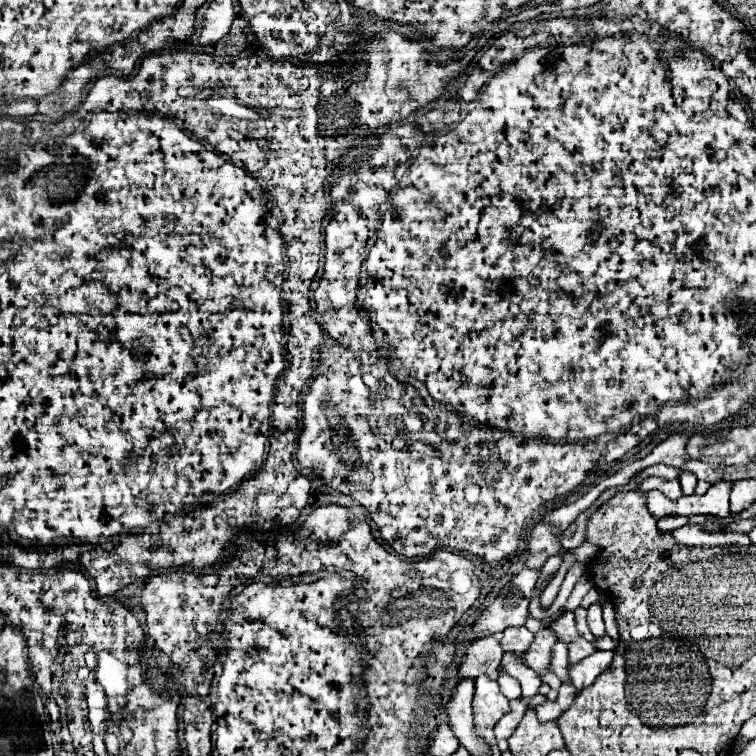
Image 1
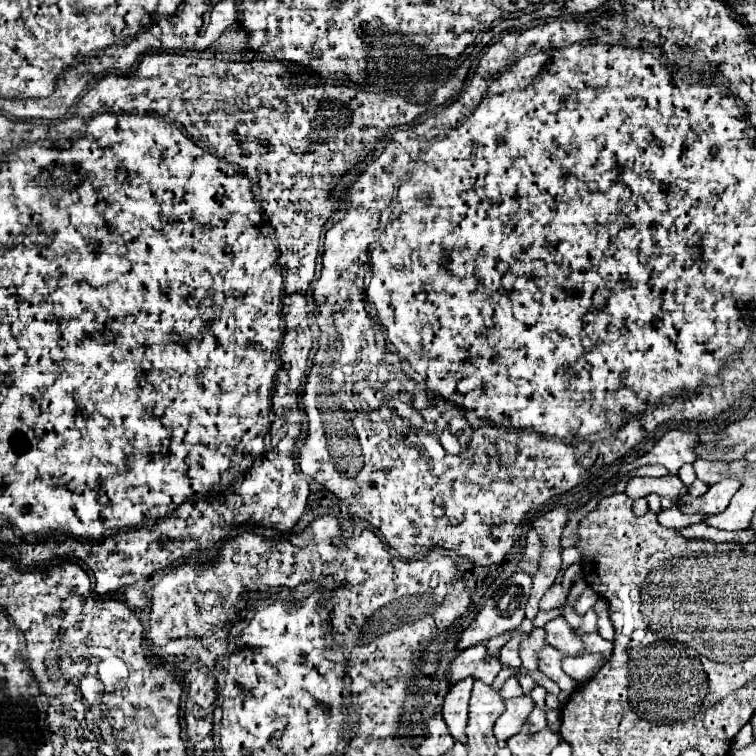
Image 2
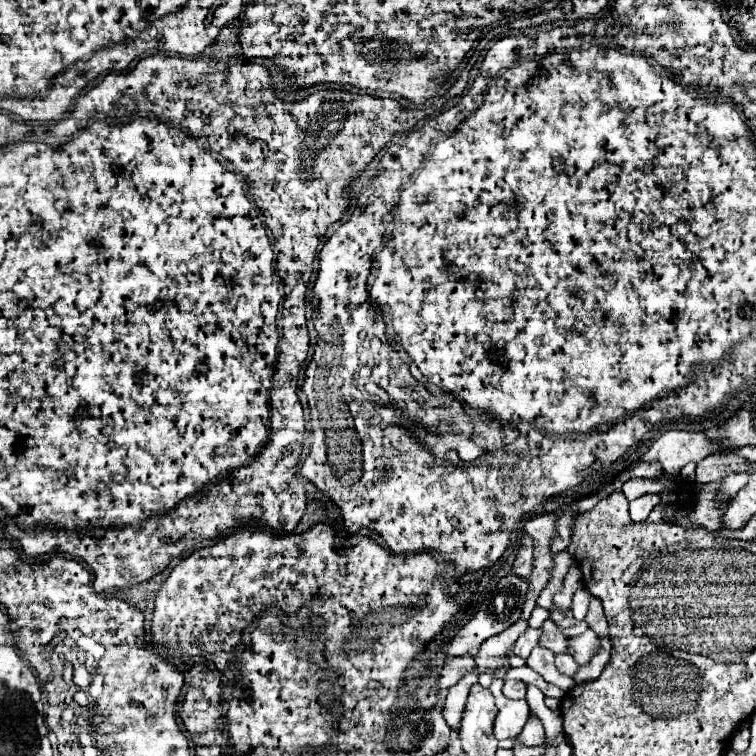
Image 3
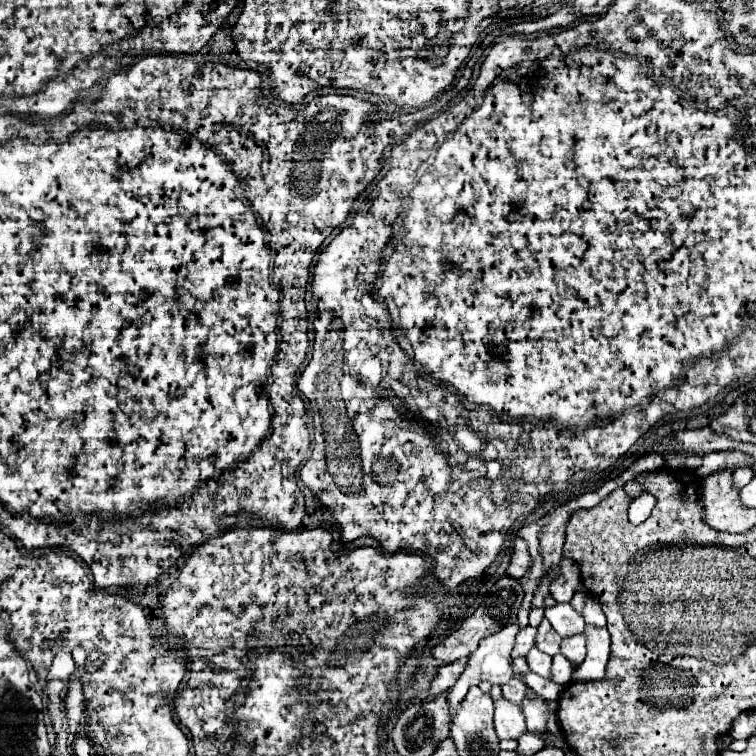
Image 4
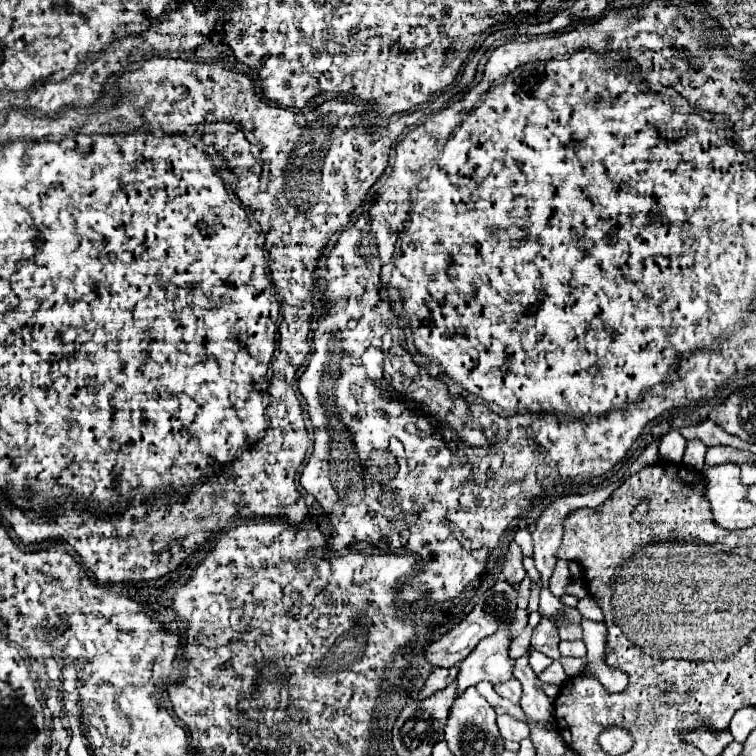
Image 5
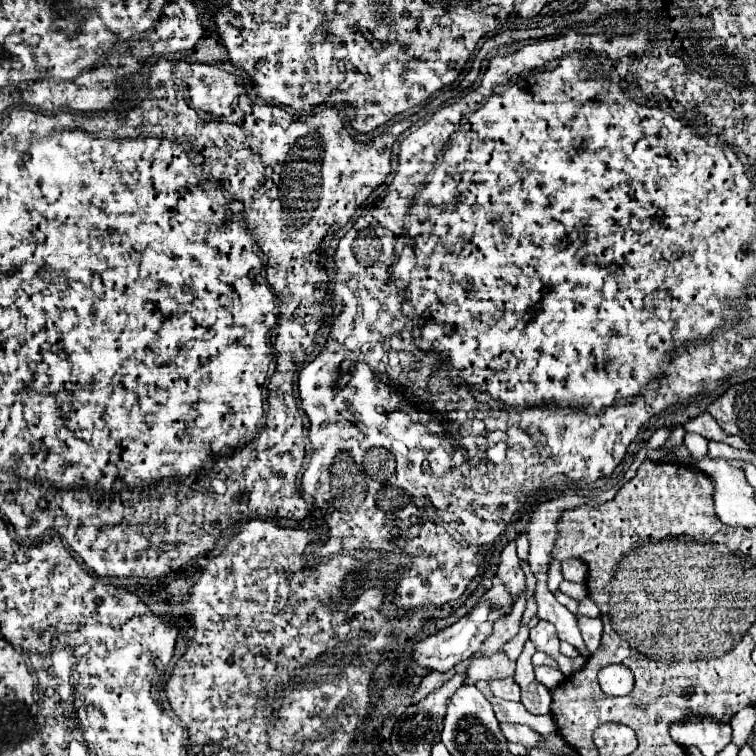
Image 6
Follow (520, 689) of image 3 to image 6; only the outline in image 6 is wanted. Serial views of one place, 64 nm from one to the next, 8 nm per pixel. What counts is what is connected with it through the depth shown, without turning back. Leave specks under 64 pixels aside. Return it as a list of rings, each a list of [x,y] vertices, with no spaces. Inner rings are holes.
[[[502,678],[502,680],[488,680],[490,690],[496,698],[502,700],[520,700],[520,686],[514,682],[514,678]]]

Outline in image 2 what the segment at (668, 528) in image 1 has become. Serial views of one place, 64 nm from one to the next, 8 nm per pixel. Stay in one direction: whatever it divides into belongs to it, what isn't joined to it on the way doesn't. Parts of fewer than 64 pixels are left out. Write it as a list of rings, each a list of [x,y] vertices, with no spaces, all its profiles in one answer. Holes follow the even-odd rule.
[[[662,500],[662,510],[658,514],[658,520],[666,528],[680,530],[680,528],[686,528],[686,526],[692,526],[698,522],[706,522],[706,516],[704,514],[684,514],[678,510],[678,506],[674,506],[674,502]]]

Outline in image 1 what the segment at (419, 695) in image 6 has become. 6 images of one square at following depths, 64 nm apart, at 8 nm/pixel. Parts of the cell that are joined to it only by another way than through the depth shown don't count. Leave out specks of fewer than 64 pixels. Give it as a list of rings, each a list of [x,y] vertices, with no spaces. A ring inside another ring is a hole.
[[[486,636],[472,642],[466,648],[466,654],[460,662],[458,678],[464,680],[464,678],[476,678],[480,674],[486,674],[490,680],[498,680],[502,654],[504,654],[502,644],[494,636]]]

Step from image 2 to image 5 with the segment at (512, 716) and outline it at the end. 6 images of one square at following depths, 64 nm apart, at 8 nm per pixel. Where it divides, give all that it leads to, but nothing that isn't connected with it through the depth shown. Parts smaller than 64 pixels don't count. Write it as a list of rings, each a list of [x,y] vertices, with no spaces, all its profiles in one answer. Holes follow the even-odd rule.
[[[498,716],[498,728],[504,740],[522,742],[524,738],[530,738],[530,728],[526,722],[520,722],[512,716]]]

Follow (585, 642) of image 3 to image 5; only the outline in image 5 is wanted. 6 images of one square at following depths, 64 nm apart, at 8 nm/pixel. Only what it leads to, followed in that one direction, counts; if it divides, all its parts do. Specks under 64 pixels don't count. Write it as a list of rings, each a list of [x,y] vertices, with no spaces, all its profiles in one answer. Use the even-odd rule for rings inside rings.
[[[562,642],[560,646],[562,656],[586,656],[586,646],[584,642]]]

